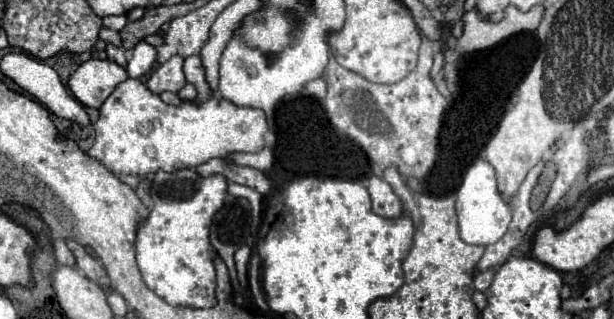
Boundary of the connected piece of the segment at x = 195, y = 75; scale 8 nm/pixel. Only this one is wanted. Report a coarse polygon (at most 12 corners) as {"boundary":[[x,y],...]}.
{"boundary":[[200,55],[186,57],[184,73],[198,95],[195,102],[212,97]]}

